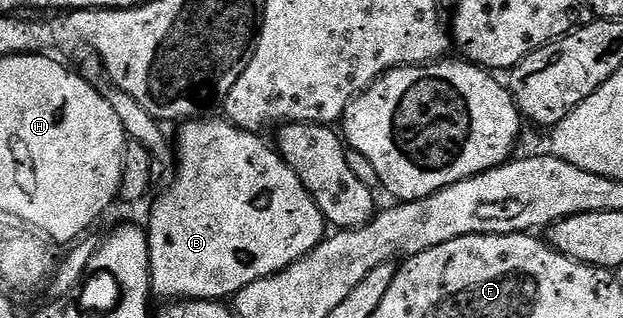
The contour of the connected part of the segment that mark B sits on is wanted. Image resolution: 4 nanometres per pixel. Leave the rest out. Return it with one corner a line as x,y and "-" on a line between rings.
204,116
199,120
188,120
183,123
184,131
180,134
179,144
175,147
174,177
167,183
166,188
160,194
160,199
152,206
152,215
148,218
146,233
148,236
148,251
150,252
150,290
160,300
228,300
236,295
239,290
254,284
258,280
268,278
279,270
285,270
290,264
294,264
302,256
306,256
317,244
323,242
326,237
326,223
318,204
306,192
302,180
294,176
294,172
279,153
271,145
263,142
259,133
251,130
239,130
231,122
223,117

